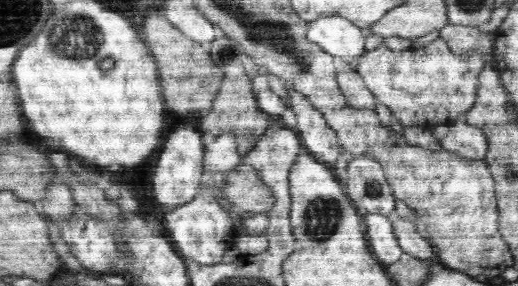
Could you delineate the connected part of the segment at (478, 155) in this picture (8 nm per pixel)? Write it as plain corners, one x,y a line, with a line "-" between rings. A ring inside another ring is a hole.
462,118
449,125
449,134
439,143
442,148
471,160
484,160
488,151
488,138
485,131
478,126
470,126

